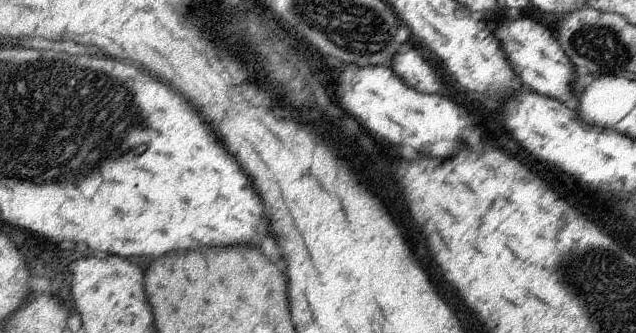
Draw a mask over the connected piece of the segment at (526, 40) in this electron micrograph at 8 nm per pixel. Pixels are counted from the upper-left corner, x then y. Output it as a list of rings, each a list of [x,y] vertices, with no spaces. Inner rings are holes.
[[[529,18],[503,20],[503,22],[492,21],[497,28],[501,24],[497,38],[505,46],[505,52],[509,54],[509,62],[511,62],[513,70],[517,70],[521,80],[531,86],[531,91],[548,98],[561,98],[561,102],[573,100],[573,106],[579,104],[582,96],[576,78],[578,70],[559,45],[556,34],[551,32],[549,28],[529,20]]]

